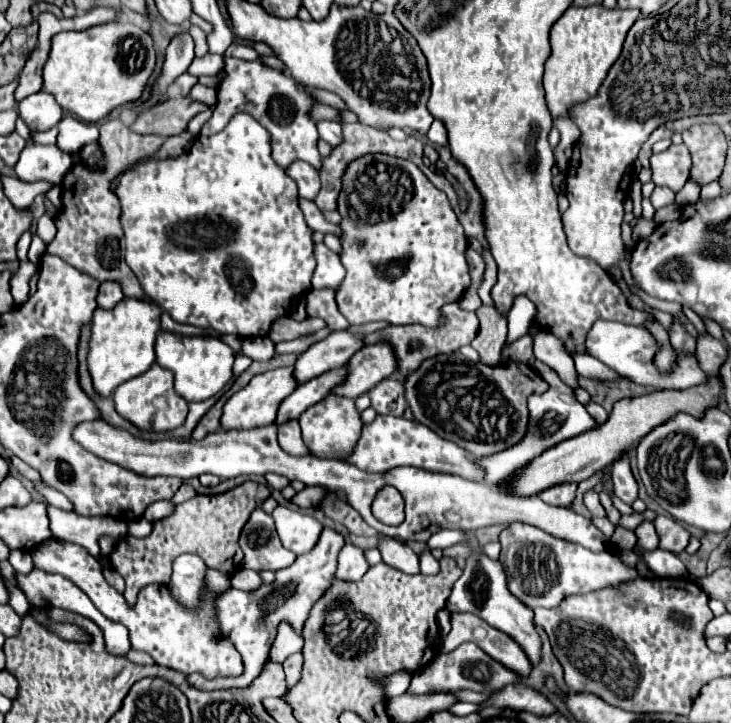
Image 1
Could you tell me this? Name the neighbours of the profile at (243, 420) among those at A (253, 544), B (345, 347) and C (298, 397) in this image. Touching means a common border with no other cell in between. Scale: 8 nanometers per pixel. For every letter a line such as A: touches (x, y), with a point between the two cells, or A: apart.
A: apart
B: touches (294, 376)
C: touches (281, 401)

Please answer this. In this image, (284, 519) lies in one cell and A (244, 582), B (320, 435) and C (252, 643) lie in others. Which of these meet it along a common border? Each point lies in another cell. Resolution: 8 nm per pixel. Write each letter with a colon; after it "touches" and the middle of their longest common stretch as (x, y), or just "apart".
A: apart
B: apart
C: touches (314, 544)

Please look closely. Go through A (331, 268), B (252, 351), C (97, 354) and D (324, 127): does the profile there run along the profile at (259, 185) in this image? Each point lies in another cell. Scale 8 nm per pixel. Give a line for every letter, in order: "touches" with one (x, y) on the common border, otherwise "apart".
A: touches (314, 266)
B: touches (255, 335)
C: touches (157, 304)
D: apart

